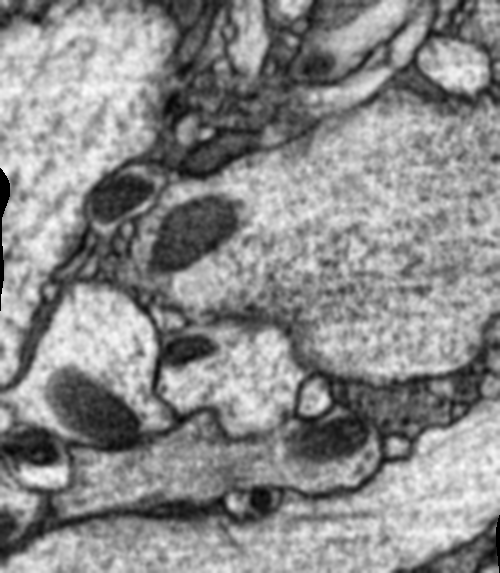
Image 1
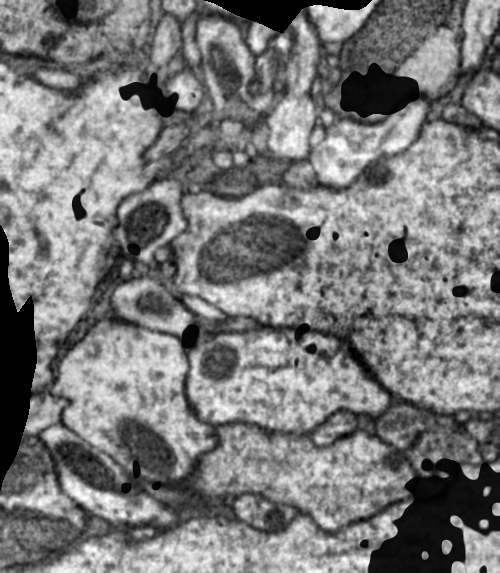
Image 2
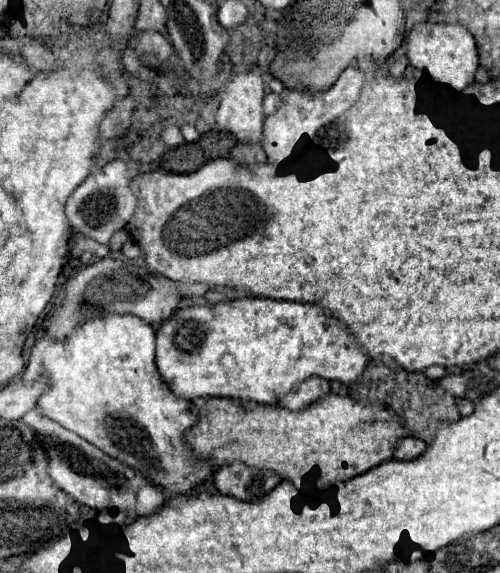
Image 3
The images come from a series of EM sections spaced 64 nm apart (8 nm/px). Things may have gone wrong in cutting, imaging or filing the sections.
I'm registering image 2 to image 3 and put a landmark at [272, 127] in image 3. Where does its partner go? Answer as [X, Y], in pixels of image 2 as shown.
[320, 158]

